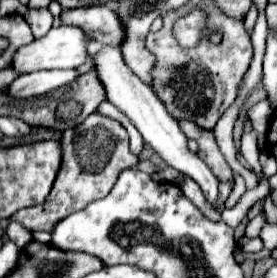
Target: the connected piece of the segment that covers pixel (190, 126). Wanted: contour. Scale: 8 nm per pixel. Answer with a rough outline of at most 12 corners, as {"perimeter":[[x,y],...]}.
{"perimeter":[[178,121],[182,133],[198,143],[198,157],[222,181],[232,181],[232,169],[216,145],[212,131]]}

